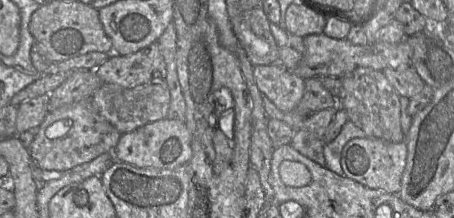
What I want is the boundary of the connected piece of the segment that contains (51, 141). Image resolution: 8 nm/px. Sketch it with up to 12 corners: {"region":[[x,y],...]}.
{"region":[[90,100],[49,111],[28,148],[65,172],[113,152],[121,133]]}

